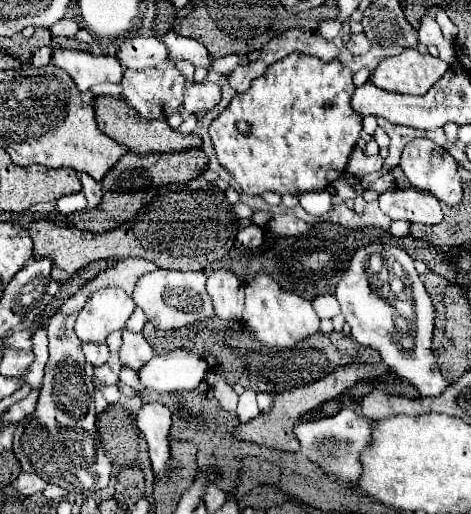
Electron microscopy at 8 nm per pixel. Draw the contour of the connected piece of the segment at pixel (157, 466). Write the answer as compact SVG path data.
M160 402L142 404L140 412L136 414L136 426L144 434L150 448L152 470L160 480L166 480L168 476L166 466L170 460L170 450L168 450L170 422L172 422L170 410Z

